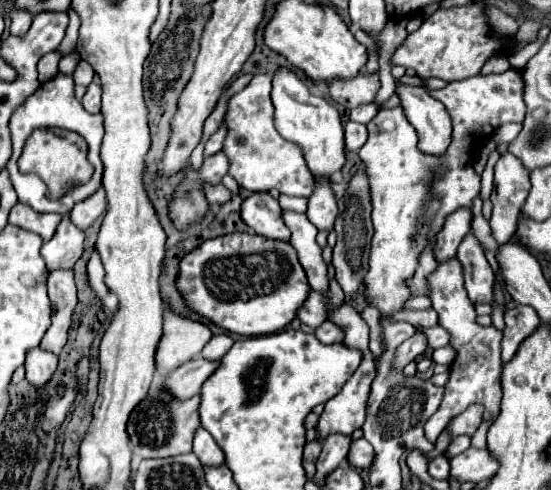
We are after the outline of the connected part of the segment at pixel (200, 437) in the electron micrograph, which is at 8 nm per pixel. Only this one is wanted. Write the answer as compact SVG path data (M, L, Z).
M199 427L195 433L193 453L199 457L203 465L221 465L225 461L221 447L211 439L211 435L203 427Z

